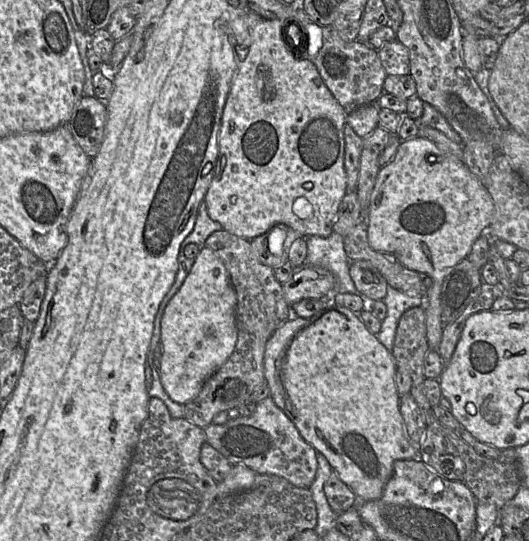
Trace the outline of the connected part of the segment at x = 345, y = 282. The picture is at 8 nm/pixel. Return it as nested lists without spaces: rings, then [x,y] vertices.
[[[332,232],[328,237],[303,237],[307,243],[306,263],[327,269],[336,280],[336,293],[359,294],[350,276],[350,260],[344,249],[344,237]]]

